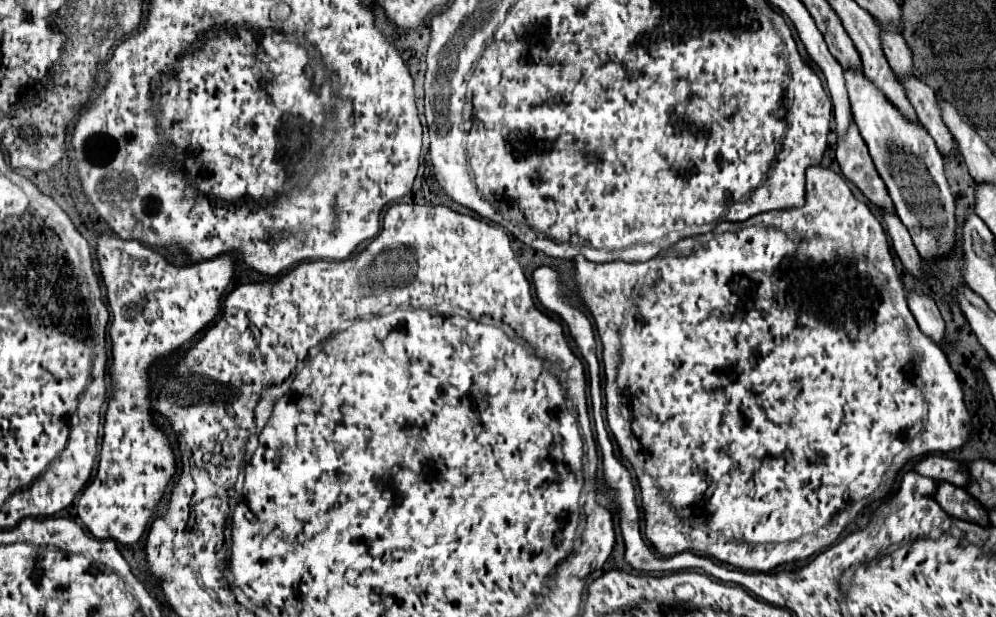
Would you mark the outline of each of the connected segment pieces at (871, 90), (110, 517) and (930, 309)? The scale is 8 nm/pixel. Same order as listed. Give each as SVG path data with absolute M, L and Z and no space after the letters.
M846 67L844 79L852 103L854 123L870 149L878 175L886 183L894 209L908 227L918 253L926 259L948 253L956 241L954 197L948 189L942 169L942 155L934 145L934 139L930 133L926 133L924 125L902 117L902 113L898 113L898 109L886 101L886 95L876 89L860 67Z
M102 235L98 239L98 261L102 271L102 281L106 287L108 307L114 313L114 321L110 327L112 337L112 379L114 379L114 395L108 403L106 423L104 423L104 437L102 437L102 451L96 477L88 483L78 499L78 517L84 527L96 539L114 539L118 543L134 545L142 537L148 519L156 503L160 501L166 483L176 471L174 453L164 431L152 423L150 417L150 379L148 369L154 367L160 359L172 355L182 345L194 341L194 337L208 327L220 311L220 299L232 279L234 259L214 257L210 261L198 263L168 263L156 249L150 249L138 241L122 241L114 235Z
M908 291L906 299L908 299L914 319L918 321L918 327L926 335L930 335L936 343L940 343L944 337L944 319L940 317L940 311L938 311L934 299L930 295L914 293L914 291Z

